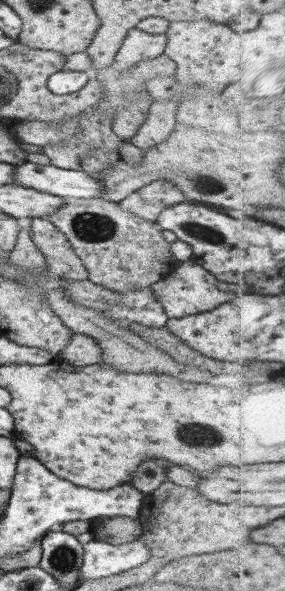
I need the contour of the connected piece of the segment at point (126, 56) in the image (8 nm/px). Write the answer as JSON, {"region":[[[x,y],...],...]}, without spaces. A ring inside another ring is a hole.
{"region":[[[135,27],[130,28],[110,67],[114,67],[116,71],[126,71],[126,69],[134,67],[138,61],[158,57],[163,53],[164,47],[166,47],[166,33],[150,35]]]}

